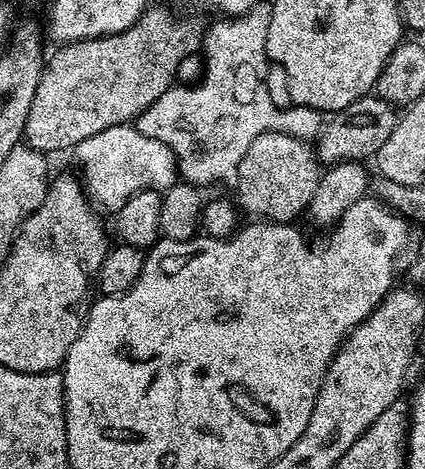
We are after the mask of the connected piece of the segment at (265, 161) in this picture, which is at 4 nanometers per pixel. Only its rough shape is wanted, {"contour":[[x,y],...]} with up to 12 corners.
{"contour":[[259,134],[237,167],[236,203],[293,222],[315,194],[304,140]]}

